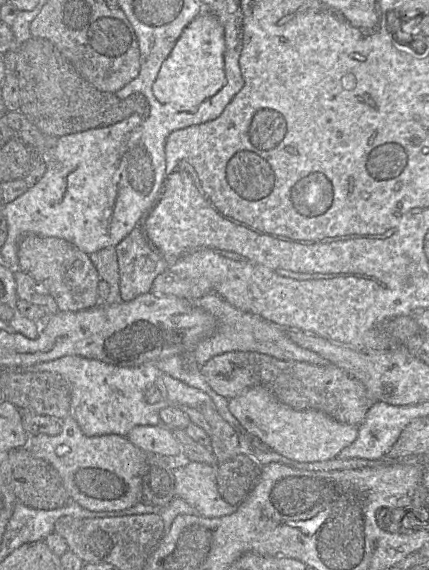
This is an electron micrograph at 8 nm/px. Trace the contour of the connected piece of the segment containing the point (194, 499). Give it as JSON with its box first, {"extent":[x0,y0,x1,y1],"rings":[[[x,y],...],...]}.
{"extent":[174,454,238,518],"rings":[[[184,454],[174,457],[176,497],[193,507],[195,515],[218,518],[237,510],[238,506],[230,505],[221,497],[215,467],[202,462],[189,462]]]}

